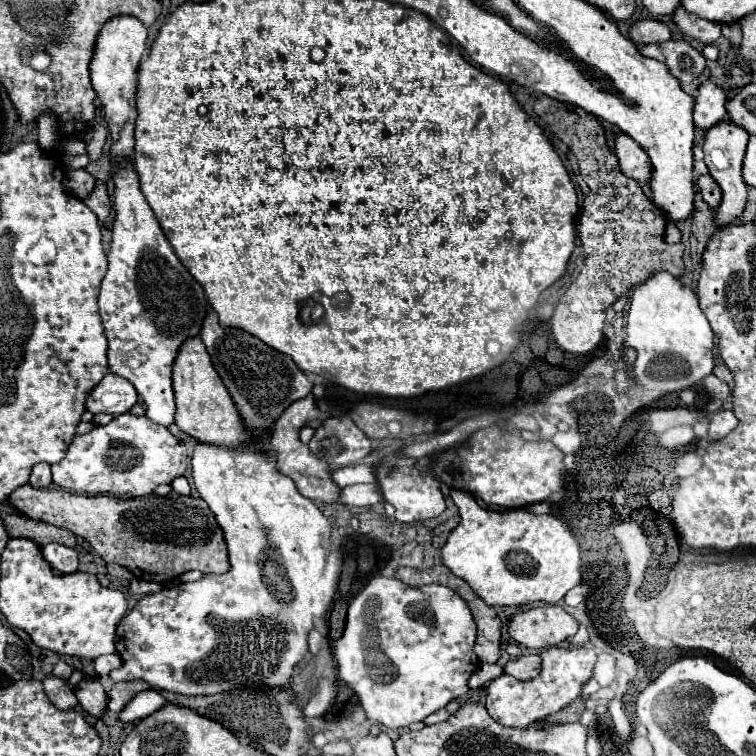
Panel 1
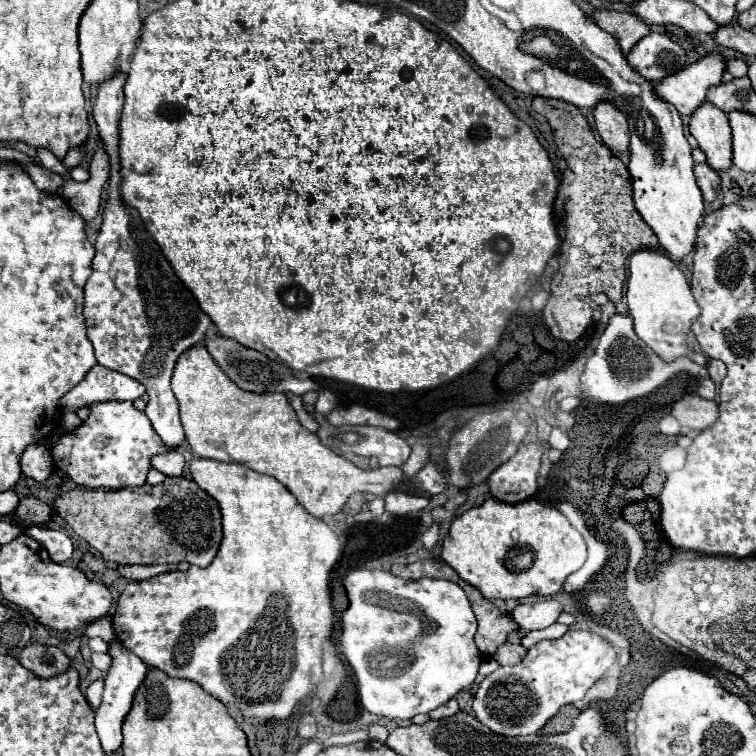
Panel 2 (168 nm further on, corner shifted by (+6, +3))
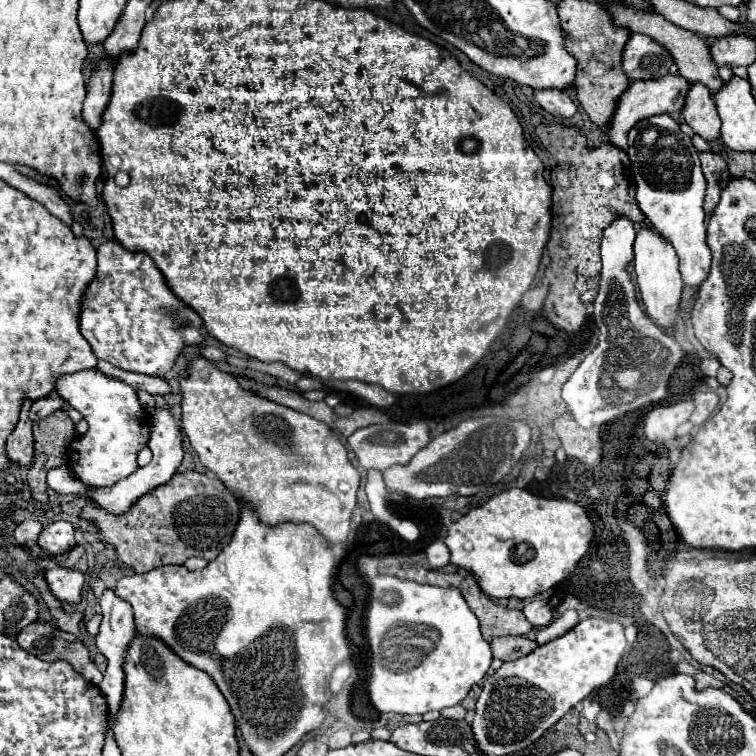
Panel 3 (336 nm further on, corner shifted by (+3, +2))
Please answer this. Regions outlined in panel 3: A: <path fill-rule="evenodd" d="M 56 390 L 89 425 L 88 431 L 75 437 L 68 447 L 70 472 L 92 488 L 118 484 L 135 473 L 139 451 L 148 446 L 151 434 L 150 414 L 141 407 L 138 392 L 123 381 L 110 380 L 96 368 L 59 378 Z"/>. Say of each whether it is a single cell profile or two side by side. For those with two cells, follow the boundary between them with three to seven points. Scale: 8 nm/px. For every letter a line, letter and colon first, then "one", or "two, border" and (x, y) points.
A: one

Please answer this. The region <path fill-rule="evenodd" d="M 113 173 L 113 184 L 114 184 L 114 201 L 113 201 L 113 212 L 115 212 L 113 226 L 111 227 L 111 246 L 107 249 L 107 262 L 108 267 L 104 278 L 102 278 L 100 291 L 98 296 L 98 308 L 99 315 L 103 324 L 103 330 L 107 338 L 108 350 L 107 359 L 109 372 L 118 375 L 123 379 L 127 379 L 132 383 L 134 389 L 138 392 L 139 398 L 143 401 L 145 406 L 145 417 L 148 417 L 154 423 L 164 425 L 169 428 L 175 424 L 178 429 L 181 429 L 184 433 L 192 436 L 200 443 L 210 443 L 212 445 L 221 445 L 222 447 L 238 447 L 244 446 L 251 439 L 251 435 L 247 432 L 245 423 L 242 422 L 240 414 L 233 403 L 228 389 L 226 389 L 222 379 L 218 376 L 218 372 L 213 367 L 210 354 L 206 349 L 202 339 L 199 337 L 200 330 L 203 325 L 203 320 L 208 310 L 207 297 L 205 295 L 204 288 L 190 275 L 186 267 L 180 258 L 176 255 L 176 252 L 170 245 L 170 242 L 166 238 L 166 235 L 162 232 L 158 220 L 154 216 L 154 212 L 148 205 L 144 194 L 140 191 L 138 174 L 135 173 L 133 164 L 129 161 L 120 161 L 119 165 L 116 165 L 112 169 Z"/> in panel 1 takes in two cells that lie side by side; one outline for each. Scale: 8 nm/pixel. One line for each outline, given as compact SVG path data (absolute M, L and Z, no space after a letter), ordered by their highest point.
M120 161L119 165L116 165L112 169L113 173L113 184L114 184L114 201L113 201L113 212L115 212L113 226L111 227L111 246L107 249L107 262L108 267L104 278L102 278L100 291L98 296L98 308L99 315L103 324L103 330L105 330L105 335L107 338L108 350L107 359L109 372L118 375L123 379L127 379L132 383L134 389L138 392L139 398L143 401L143 406L145 406L145 417L148 417L154 423L159 423L164 425L164 427L169 428L174 424L174 412L175 412L175 399L173 392L173 382L172 382L172 368L174 358L176 358L178 348L185 342L189 337L195 337L200 334L200 330L203 325L203 320L206 316L206 311L208 310L207 297L205 295L204 288L190 275L186 267L180 258L176 255L176 252L170 245L170 242L166 238L166 235L162 232L158 220L154 216L154 212L148 205L144 194L140 191L138 174L135 173L135 168L133 164L129 161Z
M199 335L189 337L178 348L172 368L175 399L174 424L200 443L222 447L244 446L251 439L245 423L233 403L218 372L213 367L210 354Z

